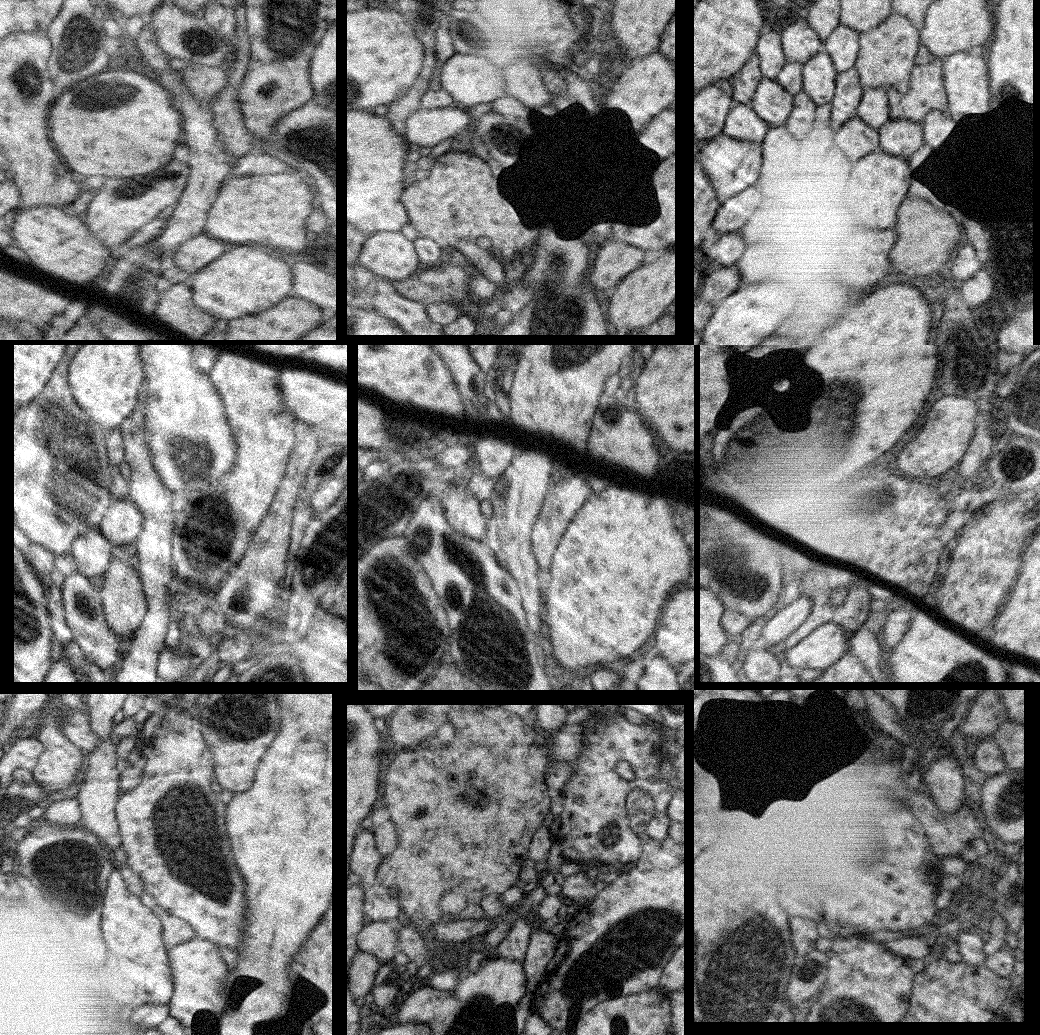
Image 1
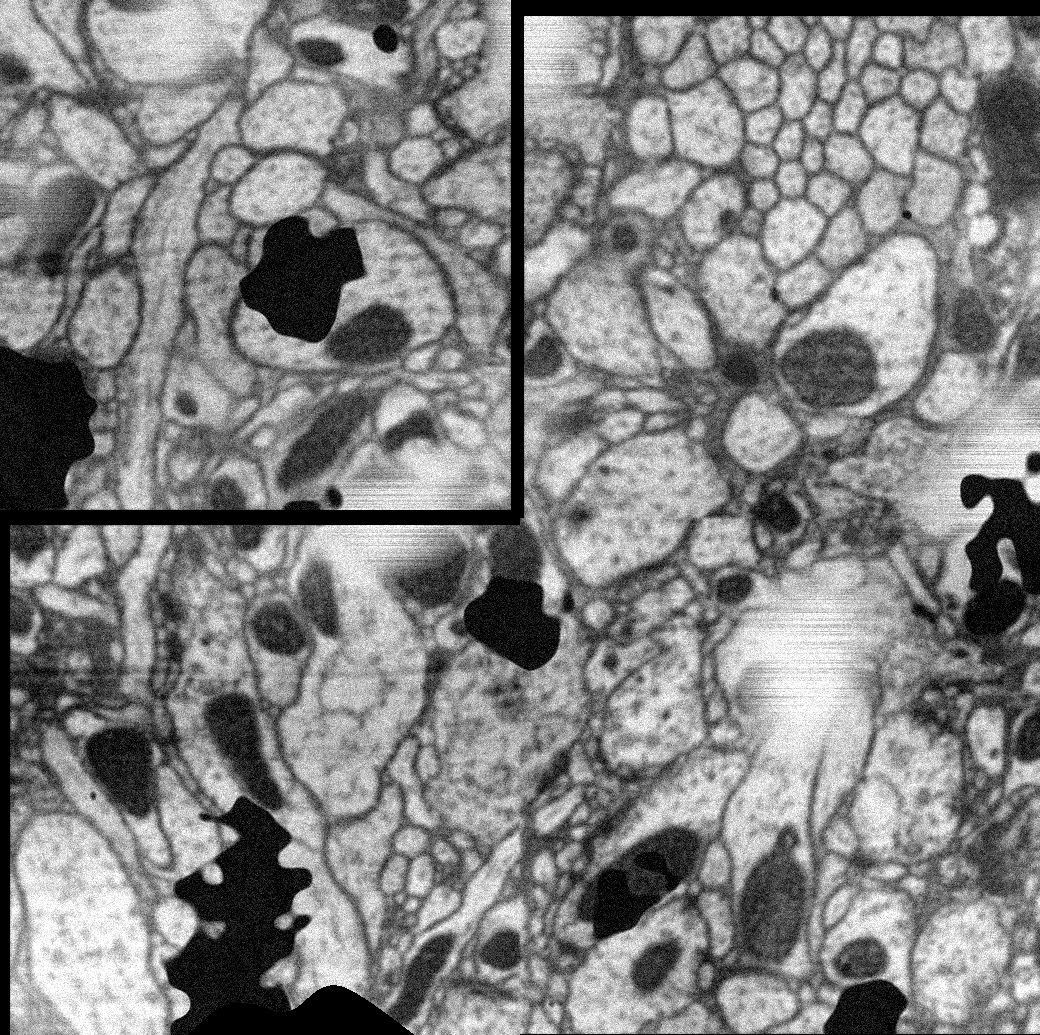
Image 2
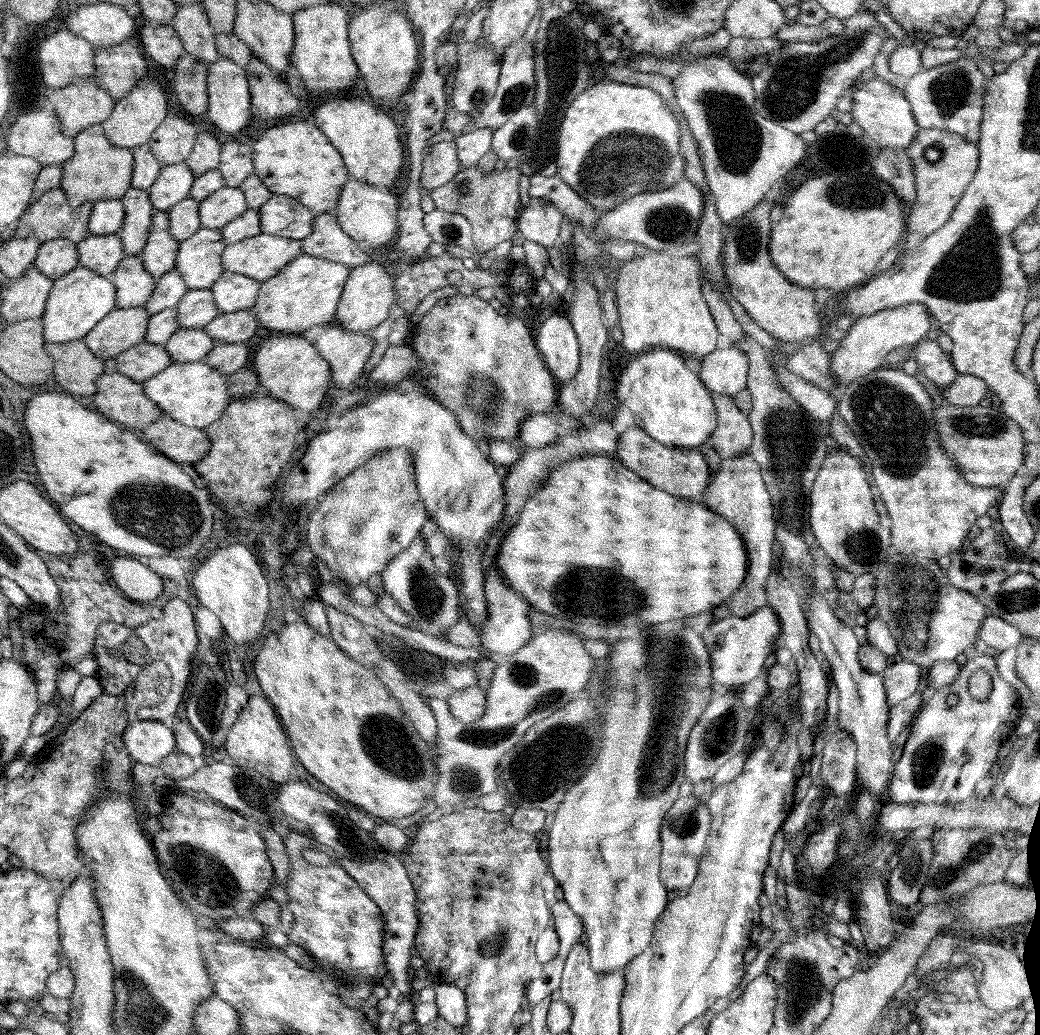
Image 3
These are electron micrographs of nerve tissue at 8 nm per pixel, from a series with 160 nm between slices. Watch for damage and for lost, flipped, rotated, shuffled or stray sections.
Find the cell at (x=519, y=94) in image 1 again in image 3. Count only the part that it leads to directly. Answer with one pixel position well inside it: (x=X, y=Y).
(x=471, y=146)

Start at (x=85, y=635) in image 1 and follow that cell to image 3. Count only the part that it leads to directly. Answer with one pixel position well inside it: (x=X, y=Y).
(x=899, y=680)

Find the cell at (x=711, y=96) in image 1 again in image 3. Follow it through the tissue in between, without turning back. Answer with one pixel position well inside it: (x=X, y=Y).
(x=283, y=217)

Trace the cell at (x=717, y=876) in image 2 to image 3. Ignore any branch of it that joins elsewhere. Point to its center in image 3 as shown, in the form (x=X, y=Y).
(x=214, y=1021)

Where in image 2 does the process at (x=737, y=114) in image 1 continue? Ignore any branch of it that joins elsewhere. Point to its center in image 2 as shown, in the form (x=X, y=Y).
(x=763, y=47)

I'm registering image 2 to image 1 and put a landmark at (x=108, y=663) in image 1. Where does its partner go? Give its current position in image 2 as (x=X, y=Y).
(x=107, y=565)

